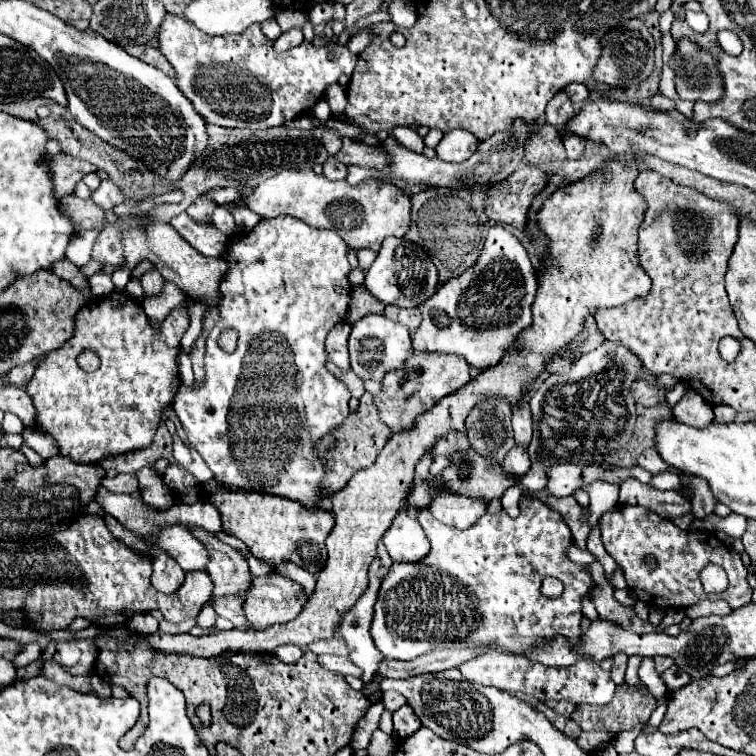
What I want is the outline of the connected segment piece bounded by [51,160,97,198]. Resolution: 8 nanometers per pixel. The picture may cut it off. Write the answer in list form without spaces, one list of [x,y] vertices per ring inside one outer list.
[[[51,162],[53,180],[55,180],[55,194],[57,198],[71,196],[75,190],[75,184],[89,172],[95,172],[97,168],[91,162]]]

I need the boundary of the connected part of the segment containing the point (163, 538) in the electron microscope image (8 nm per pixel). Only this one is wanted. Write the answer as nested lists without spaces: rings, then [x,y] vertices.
[[[169,526],[163,528],[157,536],[149,536],[149,540],[157,542],[177,564],[187,570],[205,570],[209,564],[209,550],[201,540],[197,540],[187,528]]]

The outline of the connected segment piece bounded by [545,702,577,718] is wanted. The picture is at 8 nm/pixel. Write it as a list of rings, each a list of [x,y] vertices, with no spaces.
[[[545,702],[549,708],[553,708],[557,714],[561,714],[561,716],[565,716],[565,718],[569,718],[573,712],[575,712],[575,704],[569,704],[569,702]]]

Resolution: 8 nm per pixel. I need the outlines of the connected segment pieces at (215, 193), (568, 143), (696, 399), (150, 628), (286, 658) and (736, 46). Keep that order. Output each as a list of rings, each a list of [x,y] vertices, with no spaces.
[[[233,187],[214,189],[205,194],[207,194],[207,197],[213,200],[217,205],[233,203],[240,199],[238,189]]]
[[[573,134],[563,136],[563,146],[567,150],[567,158],[581,158],[585,152],[585,140],[581,136],[573,136]]]
[[[689,387],[685,398],[681,398],[681,402],[673,407],[673,415],[681,424],[689,424],[695,428],[705,428],[713,420],[711,406],[705,404],[701,394],[697,394],[693,388]]]
[[[141,612],[141,614],[131,616],[129,628],[137,630],[137,632],[143,632],[143,634],[155,634],[159,630],[159,622],[149,612]]]
[[[283,644],[283,646],[277,646],[273,654],[285,664],[295,664],[303,656],[303,650],[299,646],[293,646],[293,644]]]
[[[723,30],[718,33],[717,38],[721,47],[727,54],[738,56],[742,52],[742,42],[735,33],[729,30]]]

